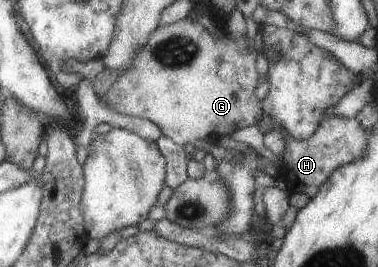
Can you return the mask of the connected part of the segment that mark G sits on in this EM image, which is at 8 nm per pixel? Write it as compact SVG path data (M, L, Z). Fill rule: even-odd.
M187 19L155 27L134 56L132 65L107 85L105 97L99 97L99 102L116 113L154 122L163 135L182 147L195 140L229 136L234 130L257 124L261 120L260 100L255 98L253 90L263 79L255 70L257 52L245 37L235 41L227 34L223 37L215 40L197 21Z

